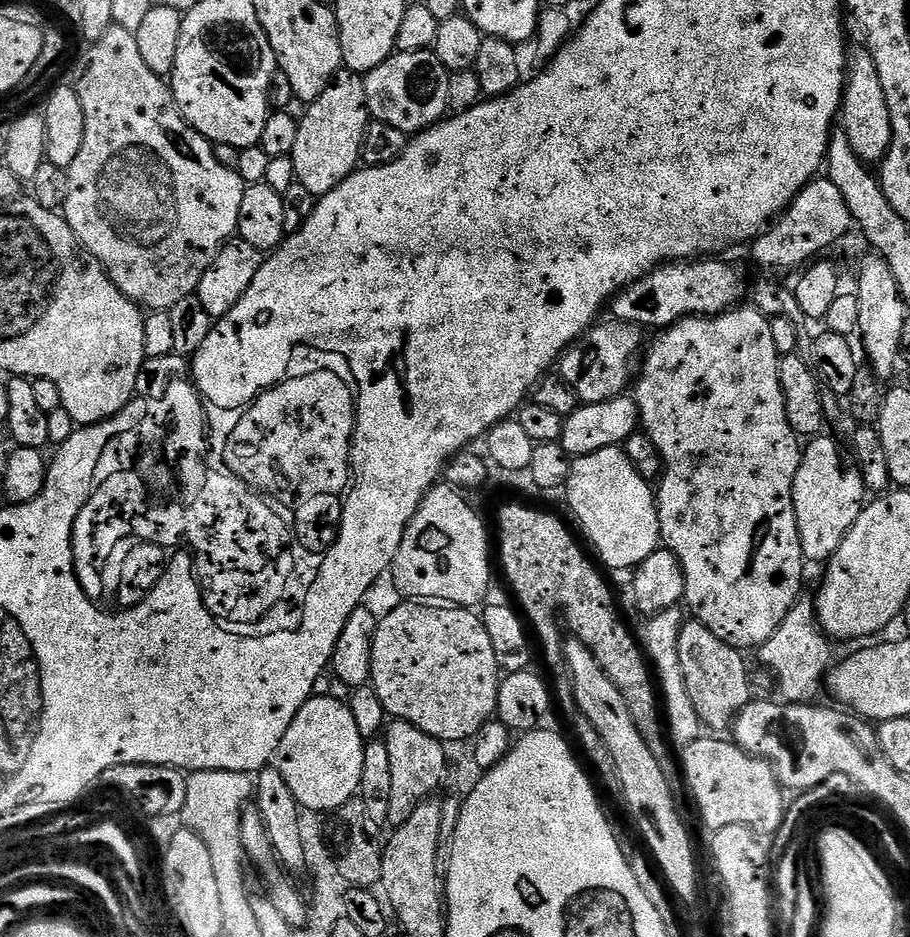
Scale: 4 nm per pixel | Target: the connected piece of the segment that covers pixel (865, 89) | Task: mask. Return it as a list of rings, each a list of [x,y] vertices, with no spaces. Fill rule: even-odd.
[[[860,46],[849,53],[846,76],[842,93],[842,131],[850,138],[850,146],[860,160],[869,166],[879,165],[890,150],[892,141],[890,106],[886,106],[886,94],[882,90],[881,79],[878,78],[871,53],[865,47]]]

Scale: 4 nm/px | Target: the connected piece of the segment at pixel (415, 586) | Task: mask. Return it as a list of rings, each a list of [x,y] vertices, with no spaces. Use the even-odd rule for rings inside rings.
[[[451,486],[433,488],[420,503],[420,509],[414,514],[412,521],[408,523],[402,546],[390,569],[390,577],[392,576],[393,582],[396,583],[397,590],[404,595],[401,597],[431,598],[448,606],[469,610],[475,609],[475,604],[485,603],[484,595],[492,584],[492,564],[494,568],[493,557],[492,560],[488,557],[488,532],[484,529],[479,514],[460,495],[461,493]]]

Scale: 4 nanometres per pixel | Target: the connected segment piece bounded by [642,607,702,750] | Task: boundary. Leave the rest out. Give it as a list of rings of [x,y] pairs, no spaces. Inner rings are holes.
[[[675,607],[667,608],[665,612],[655,613],[649,619],[652,621],[644,628],[642,648],[658,677],[658,688],[662,693],[663,707],[666,709],[666,728],[670,733],[671,743],[677,749],[683,750],[686,746],[693,744],[695,740],[701,739],[702,725],[694,710],[694,702],[690,702],[690,694],[686,690],[686,682],[682,678],[682,666],[678,658],[678,638],[686,623],[685,613],[683,611],[680,613],[680,611],[679,607]]]

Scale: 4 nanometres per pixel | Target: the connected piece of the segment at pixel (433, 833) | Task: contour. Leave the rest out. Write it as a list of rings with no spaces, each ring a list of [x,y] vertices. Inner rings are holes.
[[[429,798],[395,829],[396,832],[383,845],[383,883],[388,884],[387,903],[400,908],[404,916],[428,916],[436,904],[436,892],[432,888],[442,884],[442,856],[440,860],[440,827],[444,824],[444,812]]]

